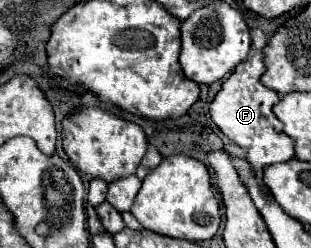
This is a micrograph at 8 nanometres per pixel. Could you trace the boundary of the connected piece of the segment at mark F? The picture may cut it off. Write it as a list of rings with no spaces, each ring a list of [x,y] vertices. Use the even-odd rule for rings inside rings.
[[[254,28],[252,30],[252,48],[250,48],[248,58],[244,62],[240,62],[234,68],[234,72],[224,80],[222,90],[216,94],[216,98],[210,104],[212,122],[234,144],[238,144],[238,146],[248,150],[246,160],[252,164],[252,168],[256,172],[256,178],[258,178],[258,182],[260,182],[260,186],[264,190],[266,190],[266,186],[262,184],[262,170],[264,170],[264,166],[276,164],[276,162],[288,162],[294,156],[292,140],[288,136],[284,136],[282,122],[272,112],[272,108],[280,100],[280,96],[260,82],[260,76],[266,70],[264,54],[262,54],[266,44],[268,44],[266,34],[262,30],[258,30],[258,28]]]

